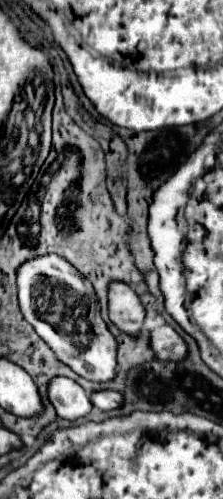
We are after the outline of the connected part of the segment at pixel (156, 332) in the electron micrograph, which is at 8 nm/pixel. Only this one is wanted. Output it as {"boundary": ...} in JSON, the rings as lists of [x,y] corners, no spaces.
{"boundary":[[[162,325],[150,331],[150,347],[158,359],[178,361],[186,357],[186,343],[170,325]]]}

